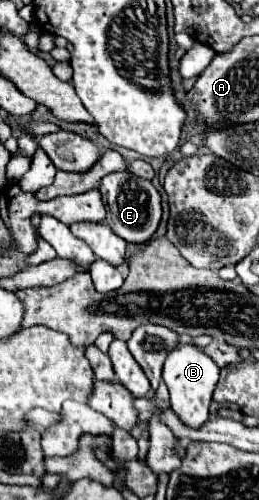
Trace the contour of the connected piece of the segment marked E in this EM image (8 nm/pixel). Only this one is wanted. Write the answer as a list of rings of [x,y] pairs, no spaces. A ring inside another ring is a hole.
[[[113,172],[101,180],[101,200],[107,208],[105,224],[127,242],[141,244],[153,236],[161,220],[161,196],[149,180],[131,176],[131,172]]]

